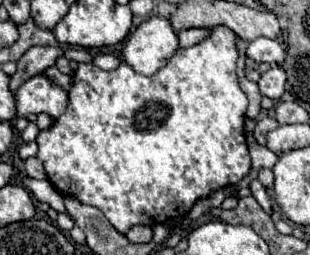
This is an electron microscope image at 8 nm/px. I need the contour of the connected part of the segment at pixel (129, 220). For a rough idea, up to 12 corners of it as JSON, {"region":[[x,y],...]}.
{"region":[[237,34],[153,76],[79,64],[39,132],[125,234],[251,170]]}

